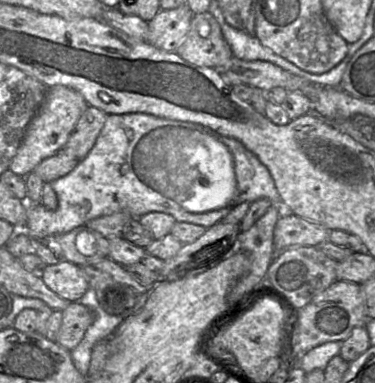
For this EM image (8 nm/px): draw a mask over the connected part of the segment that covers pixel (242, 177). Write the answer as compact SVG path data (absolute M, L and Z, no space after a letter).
M145 113L109 114L91 151L82 160L79 160L76 167L68 174L49 182L57 196L57 208L49 210L41 203L29 204L25 226L22 229L33 239L53 238L58 234L69 232L78 226L84 225L93 218L119 211L127 212L132 217L141 217L148 212L163 212L172 215L177 221L209 228L222 221L238 205L237 200L242 193L247 193L247 184L250 184L247 181L251 178L248 176L250 162L246 161L243 153L239 152L236 156L236 152L232 151L231 154L230 147L222 143L222 137L225 136L218 134L209 127L189 121L170 120Z

